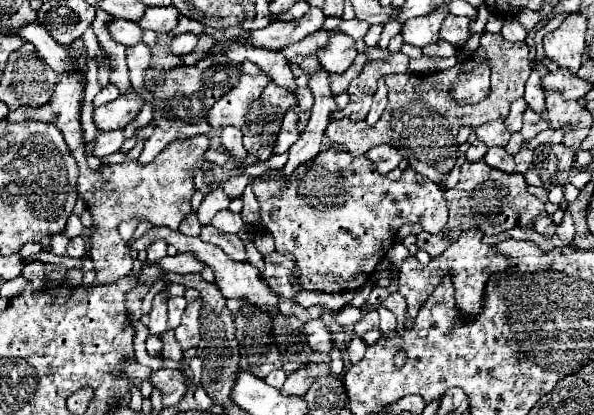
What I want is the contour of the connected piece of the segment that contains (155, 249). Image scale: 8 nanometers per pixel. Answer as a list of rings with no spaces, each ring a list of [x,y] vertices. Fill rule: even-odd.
[[[157,240],[157,242],[153,242],[149,248],[147,248],[147,260],[151,263],[155,263],[161,260],[163,257],[167,255],[167,244],[165,242],[161,242],[161,240]]]

